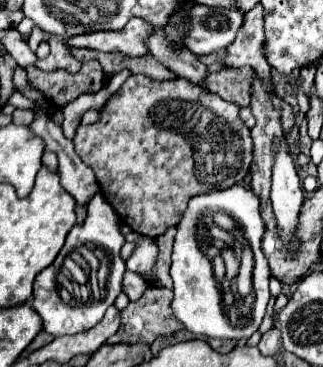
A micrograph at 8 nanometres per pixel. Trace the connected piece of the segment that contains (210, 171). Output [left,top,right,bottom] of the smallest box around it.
[73,75,253,237]

